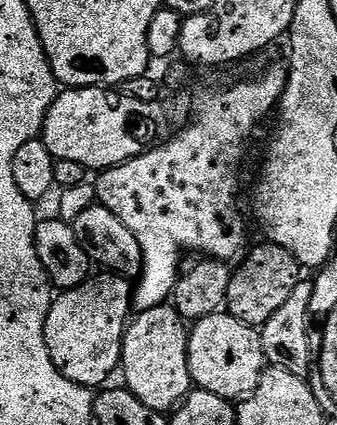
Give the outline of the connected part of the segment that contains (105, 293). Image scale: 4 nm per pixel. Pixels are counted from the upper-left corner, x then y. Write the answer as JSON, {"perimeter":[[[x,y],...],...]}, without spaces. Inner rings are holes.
{"perimeter":[[[97,275],[88,277],[79,287],[56,294],[45,317],[45,345],[49,345],[53,365],[69,381],[92,389],[102,388],[103,382],[120,370],[123,333],[133,311],[132,284],[119,275]]]}

